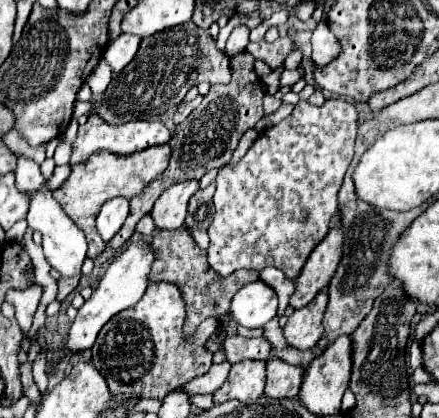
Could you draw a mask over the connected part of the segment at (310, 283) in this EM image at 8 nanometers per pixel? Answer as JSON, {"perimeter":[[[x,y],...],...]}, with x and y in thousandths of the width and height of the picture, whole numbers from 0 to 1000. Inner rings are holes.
{"perimeter":[[[768,531],[745,560],[745,569],[736,569],[736,579],[722,584],[718,598],[704,608],[686,656],[677,660],[672,699],[658,713],[663,737],[677,742],[699,732],[736,689],[745,689],[749,665],[759,660],[777,617],[777,574],[777,541]]]}

